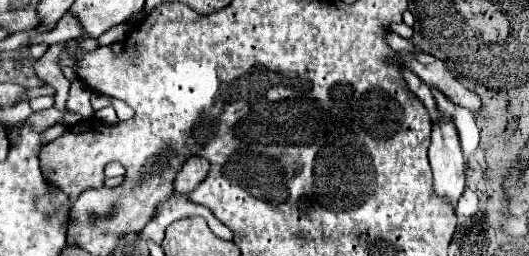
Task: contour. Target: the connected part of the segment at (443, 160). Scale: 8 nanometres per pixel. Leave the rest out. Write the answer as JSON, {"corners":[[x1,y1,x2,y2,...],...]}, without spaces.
{"corners":[[443,120,439,126,433,126,429,162,433,170,435,194,449,200,449,204,457,208,457,200,465,188,465,168,459,136,453,122]]}

